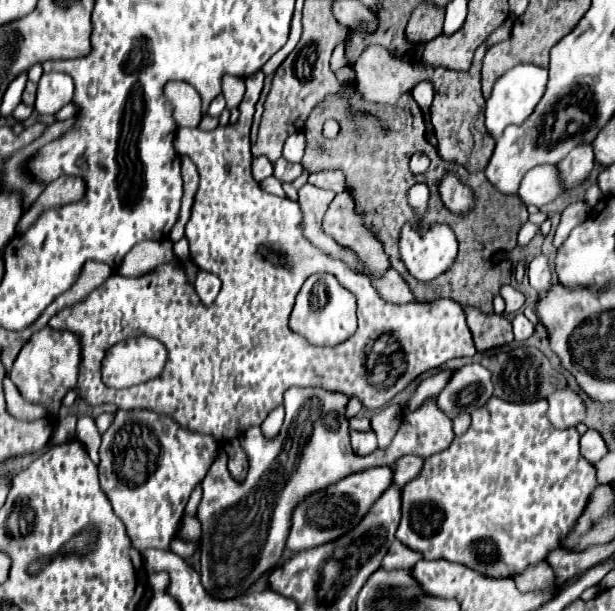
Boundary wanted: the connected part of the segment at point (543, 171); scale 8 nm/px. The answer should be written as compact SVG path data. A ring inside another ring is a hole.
M541 164L541 166L531 168L531 172L525 174L517 194L521 196L521 200L525 204L535 204L541 208L541 206L553 202L563 192L565 192L565 188L563 188L563 182L559 180L557 166Z

